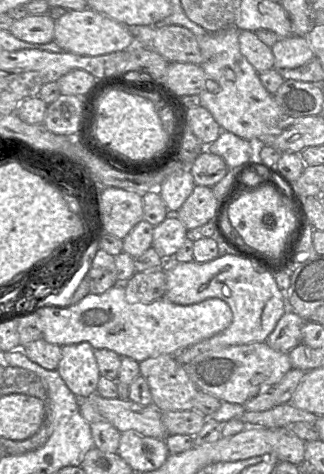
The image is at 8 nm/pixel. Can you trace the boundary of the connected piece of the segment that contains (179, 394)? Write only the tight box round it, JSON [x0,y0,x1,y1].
[139,354,198,412]

